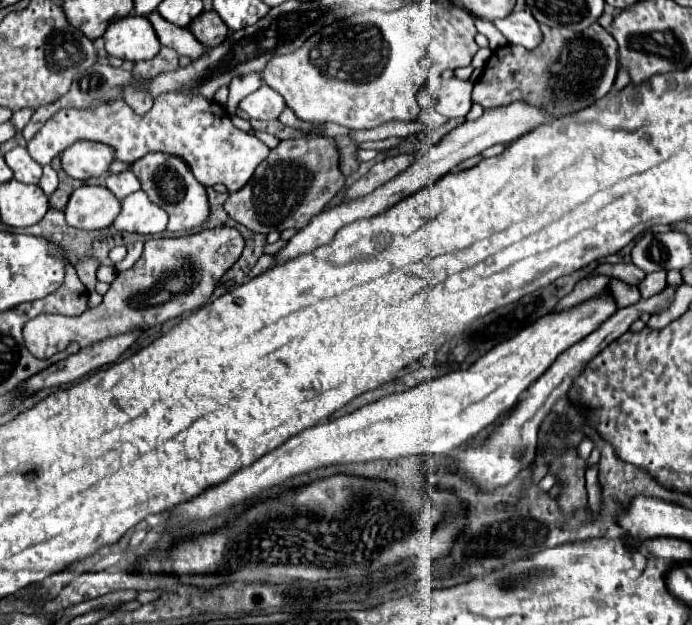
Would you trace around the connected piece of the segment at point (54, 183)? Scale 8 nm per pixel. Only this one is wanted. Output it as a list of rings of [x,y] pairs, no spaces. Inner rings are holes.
[[[46,166],[46,168],[44,168],[44,174],[42,174],[38,186],[42,188],[42,192],[44,192],[46,196],[50,196],[50,194],[58,188],[58,176],[56,176],[56,172],[52,170],[52,166]]]

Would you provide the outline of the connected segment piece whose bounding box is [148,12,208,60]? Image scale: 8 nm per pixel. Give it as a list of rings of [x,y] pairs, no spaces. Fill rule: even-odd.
[[[152,12],[148,16],[148,20],[152,22],[156,34],[158,34],[158,40],[162,46],[168,46],[168,48],[174,48],[180,56],[188,56],[190,60],[198,58],[198,54],[206,54],[208,46],[202,46],[192,34],[188,28],[178,28],[170,22],[166,22],[158,12]]]

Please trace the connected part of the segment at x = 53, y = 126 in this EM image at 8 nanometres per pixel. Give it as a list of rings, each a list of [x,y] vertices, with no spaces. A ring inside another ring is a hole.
[[[160,94],[154,100],[152,110],[144,116],[134,114],[122,98],[116,98],[96,108],[58,110],[28,142],[28,152],[40,166],[50,164],[54,156],[64,152],[76,140],[96,140],[108,144],[114,148],[116,160],[124,164],[134,164],[146,152],[166,152],[182,158],[202,186],[208,188],[224,184],[228,192],[236,192],[250,180],[256,166],[268,156],[270,150],[256,136],[232,126],[226,114],[224,106],[202,98],[200,94]]]

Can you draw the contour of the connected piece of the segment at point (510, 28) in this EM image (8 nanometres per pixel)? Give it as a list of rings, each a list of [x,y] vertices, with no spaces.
[[[526,10],[512,12],[502,20],[494,20],[494,26],[504,34],[508,44],[524,46],[526,50],[534,50],[542,42],[540,24]]]

